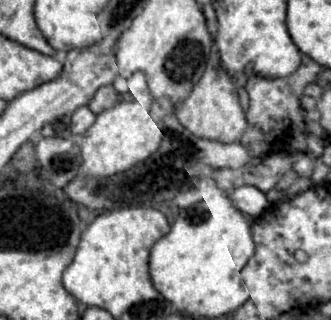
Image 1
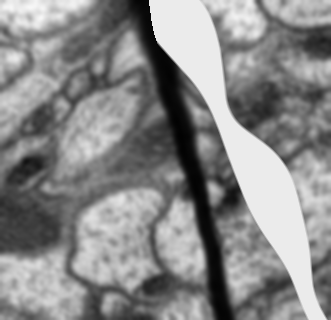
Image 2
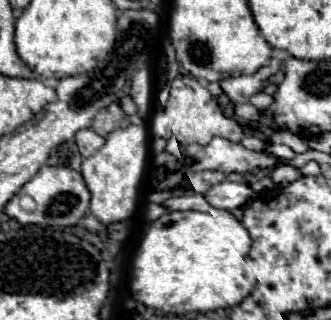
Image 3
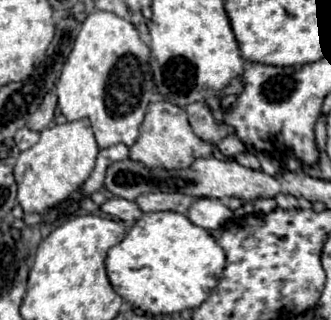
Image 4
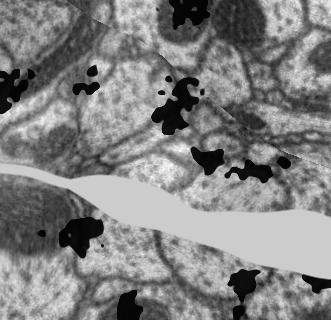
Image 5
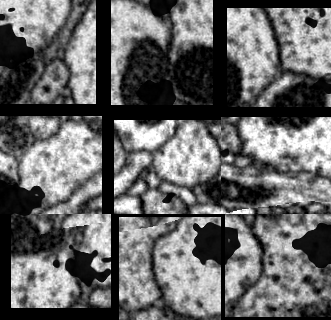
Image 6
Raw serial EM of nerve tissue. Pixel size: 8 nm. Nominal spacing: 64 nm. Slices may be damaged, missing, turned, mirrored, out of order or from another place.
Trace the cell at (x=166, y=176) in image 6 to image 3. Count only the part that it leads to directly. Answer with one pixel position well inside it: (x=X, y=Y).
(x=192, y=114)

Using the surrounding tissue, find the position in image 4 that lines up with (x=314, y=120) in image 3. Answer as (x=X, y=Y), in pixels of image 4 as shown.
(x=279, y=123)

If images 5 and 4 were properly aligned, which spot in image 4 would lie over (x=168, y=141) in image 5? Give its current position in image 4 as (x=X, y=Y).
(x=93, y=202)

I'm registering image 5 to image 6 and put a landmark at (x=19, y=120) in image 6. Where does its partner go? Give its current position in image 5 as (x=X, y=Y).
(x=78, y=61)

